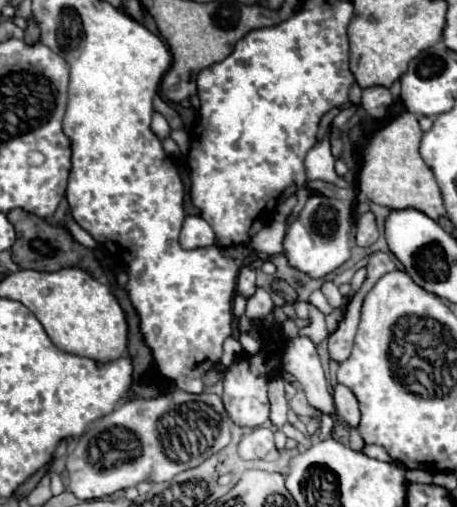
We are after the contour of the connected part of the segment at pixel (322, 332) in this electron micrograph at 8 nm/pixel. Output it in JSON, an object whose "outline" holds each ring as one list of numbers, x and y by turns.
{"outline":[[309,304,309,314,311,314,311,326,301,328,301,336,311,338,315,344,319,344,321,340,325,340,329,336,327,326,325,326,325,314,321,314,313,304]]}

